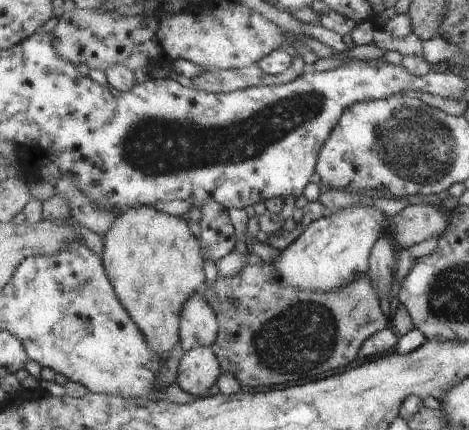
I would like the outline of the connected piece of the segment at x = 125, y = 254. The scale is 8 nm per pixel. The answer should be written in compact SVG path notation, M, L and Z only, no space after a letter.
M144 205L124 211L102 237L104 248L102 258L114 290L152 349L157 351L164 361L169 352L175 348L175 344L180 343L179 314L185 302L196 291L202 290L205 282L200 238L193 234L187 221L181 215L166 214L153 205Z

